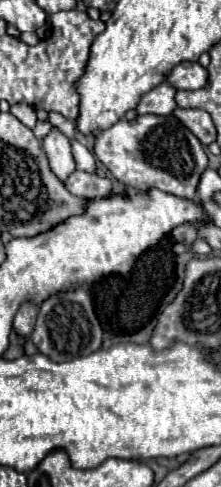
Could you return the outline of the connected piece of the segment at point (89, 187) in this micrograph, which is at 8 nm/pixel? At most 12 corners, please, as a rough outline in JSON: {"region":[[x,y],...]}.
{"region":[[74,171],[64,181],[72,195],[98,199],[112,191],[110,179]]}

